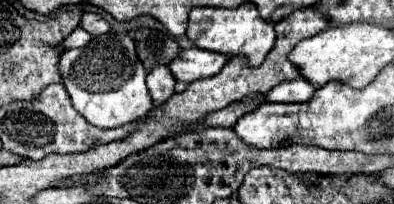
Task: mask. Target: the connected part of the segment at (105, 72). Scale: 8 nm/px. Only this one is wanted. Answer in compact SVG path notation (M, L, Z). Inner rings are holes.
M128 34L94 36L88 46L66 50L60 56L62 84L72 106L92 126L118 128L140 120L150 112L150 94L146 88L146 70L136 56L134 42Z

